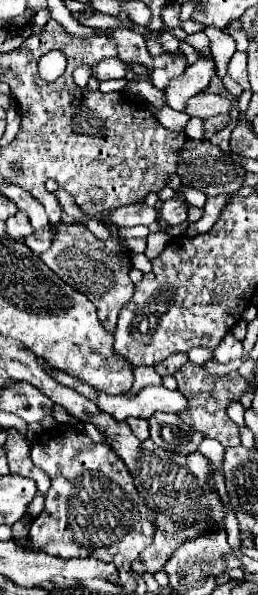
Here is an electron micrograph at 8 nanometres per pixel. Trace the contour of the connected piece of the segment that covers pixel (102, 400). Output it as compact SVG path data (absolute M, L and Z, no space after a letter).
M147 386L143 388L141 392L137 392L135 396L109 396L105 392L97 392L95 398L91 398L97 406L101 406L101 412L113 416L117 422L123 422L127 418L143 418L143 420L149 420L155 412L183 412L187 408L187 402L185 402L185 396L179 392L179 390L169 390L165 386Z

